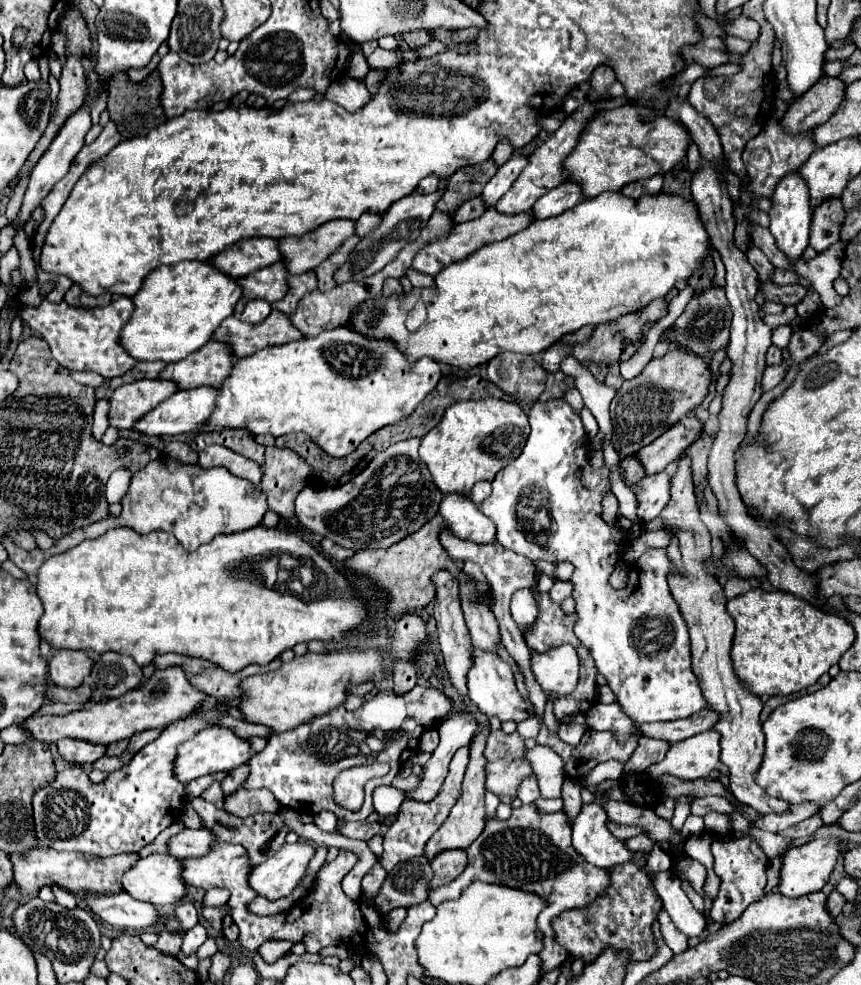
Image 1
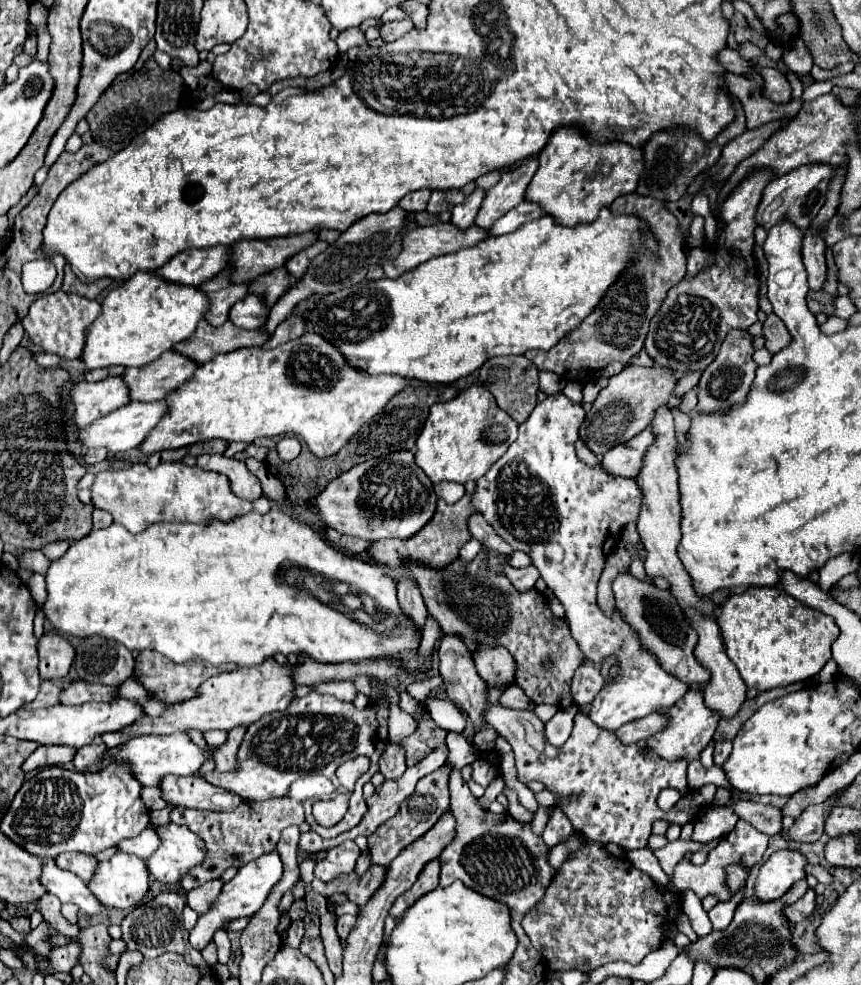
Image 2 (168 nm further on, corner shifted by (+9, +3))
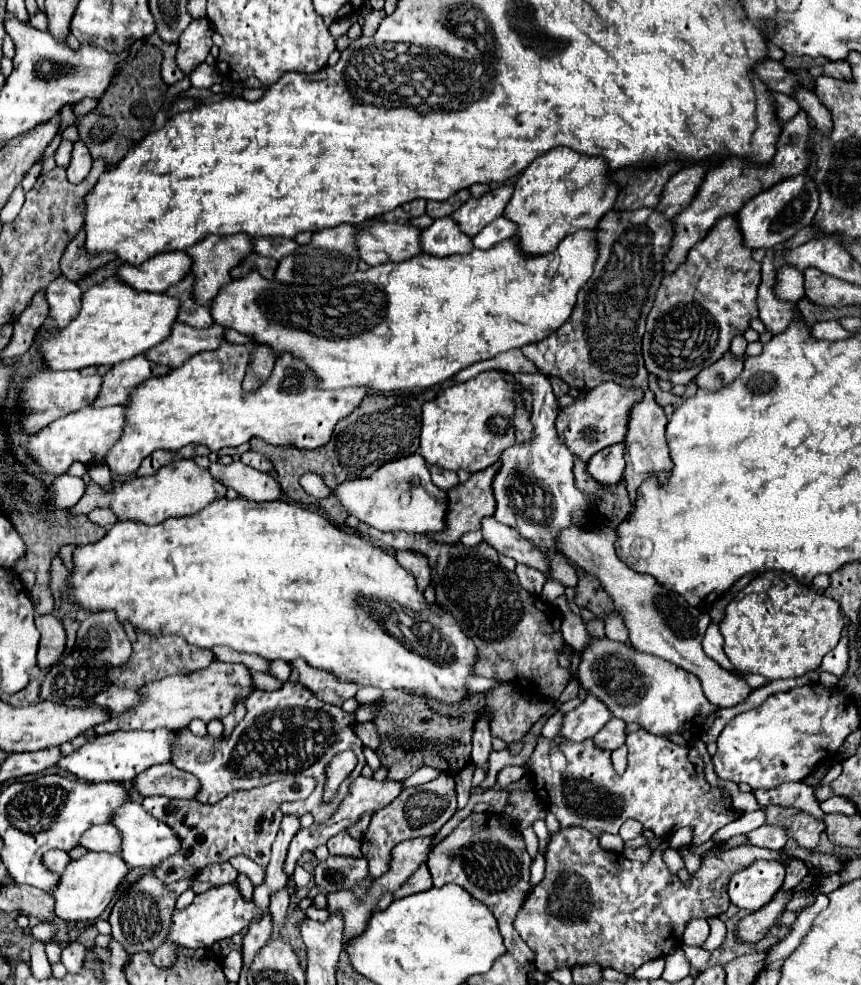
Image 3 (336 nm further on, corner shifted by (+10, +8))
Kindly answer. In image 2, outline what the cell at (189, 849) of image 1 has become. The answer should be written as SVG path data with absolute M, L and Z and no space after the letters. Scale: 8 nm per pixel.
M148 827L142 835L138 835L134 839L126 839L126 841L118 843L116 847L120 851L124 851L124 853L134 853L134 855L138 855L142 859L148 859L160 847L160 843L162 843L162 839L158 837L156 829L154 827Z

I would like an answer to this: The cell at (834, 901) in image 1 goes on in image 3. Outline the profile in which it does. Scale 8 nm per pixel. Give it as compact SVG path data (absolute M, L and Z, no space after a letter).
M783 890L777 892L777 896L769 904L765 904L757 912L751 912L749 916L739 920L739 924L735 928L735 936L747 944L759 942L769 932L769 928L775 924L775 920L781 916L781 912L785 910L785 904L791 900L791 896L793 896L791 892L783 892Z

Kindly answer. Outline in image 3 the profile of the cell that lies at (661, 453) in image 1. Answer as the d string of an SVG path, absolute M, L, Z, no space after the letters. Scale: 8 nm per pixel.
M613 444L609 448L603 448L587 464L587 472L599 484L607 484L607 486L617 484L621 480L621 476L623 476L623 470L625 470L623 444Z

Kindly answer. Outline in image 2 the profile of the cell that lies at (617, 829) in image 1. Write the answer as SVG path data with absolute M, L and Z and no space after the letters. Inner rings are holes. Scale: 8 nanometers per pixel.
M508 685L486 687L484 721L504 735L512 745L518 779L522 783L542 781L546 789L560 795L560 809L570 817L574 829L584 833L584 837L598 843L616 843L628 851L648 845L654 819L666 819L678 825L684 825L690 819L686 813L678 813L674 809L662 813L656 805L656 797L664 787L676 787L682 791L682 795L688 795L686 761L662 761L654 751L642 755L636 745L624 745L616 737L616 731L598 727L586 715L576 715L574 733L562 747L554 747L544 739L544 749L538 751L530 737L544 737L544 723L536 717L534 711L502 707L500 697L506 689ZM526 725L530 725L530 731L526 731ZM570 795L578 795L578 799L568 801Z

